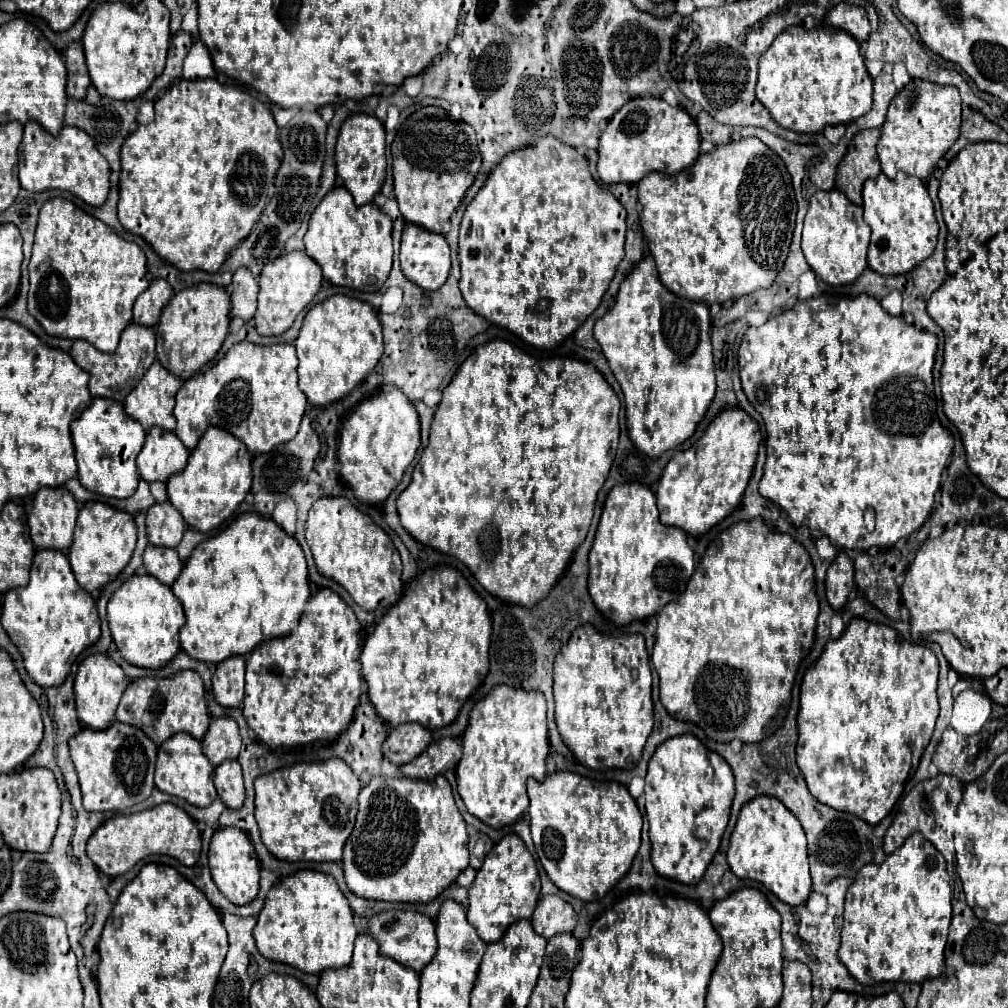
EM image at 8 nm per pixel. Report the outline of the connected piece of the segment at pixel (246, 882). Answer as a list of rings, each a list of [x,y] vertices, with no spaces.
[[[224,827],[216,831],[210,841],[208,861],[210,861],[212,879],[226,899],[230,899],[234,905],[248,905],[256,899],[258,889],[260,889],[258,885],[260,883],[260,863],[258,863],[258,857],[246,833],[242,833],[236,827]]]

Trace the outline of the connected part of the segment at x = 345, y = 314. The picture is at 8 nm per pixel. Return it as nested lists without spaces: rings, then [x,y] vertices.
[[[334,295],[306,313],[294,345],[300,359],[298,387],[310,405],[324,407],[346,397],[372,373],[374,365],[382,357],[384,339],[376,309],[352,297]]]

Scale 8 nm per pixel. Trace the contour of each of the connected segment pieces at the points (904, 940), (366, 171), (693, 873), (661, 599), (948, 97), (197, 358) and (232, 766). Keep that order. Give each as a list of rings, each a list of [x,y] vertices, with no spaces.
[[[912,833],[882,865],[864,865],[846,895],[840,961],[864,985],[882,981],[922,983],[944,973],[944,947],[952,917],[946,861],[920,833]]]
[[[352,115],[348,117],[338,135],[336,143],[336,173],[342,179],[344,187],[354,197],[356,205],[366,205],[374,199],[386,179],[386,133],[382,123],[370,115]]]
[[[690,733],[666,739],[648,763],[644,797],[652,843],[650,861],[656,873],[684,885],[698,885],[720,847],[730,819],[734,799],[730,767]]]
[[[640,483],[616,485],[604,503],[604,511],[598,523],[596,539],[590,551],[590,577],[588,591],[598,611],[614,625],[628,625],[632,621],[644,621],[656,615],[666,603],[678,599],[686,589],[694,573],[694,553],[686,541],[682,529],[666,527],[658,521],[658,507],[654,493]]]
[[[912,79],[890,103],[886,123],[882,125],[882,137],[878,141],[878,157],[882,173],[896,177],[898,171],[928,179],[936,169],[936,163],[952,147],[960,133],[960,93],[948,85],[936,85],[922,79]]]
[[[200,283],[196,287],[190,287],[190,289],[176,293],[170,299],[170,303],[166,305],[166,309],[162,311],[160,323],[156,325],[156,355],[158,355],[158,361],[170,373],[174,373],[176,377],[180,377],[184,381],[194,377],[220,351],[220,347],[222,347],[222,343],[228,335],[228,325],[230,325],[230,295],[224,287],[212,285],[212,283]]]
[[[224,761],[216,767],[214,785],[218,789],[218,797],[230,809],[240,809],[244,803],[244,783],[242,769],[238,761]]]

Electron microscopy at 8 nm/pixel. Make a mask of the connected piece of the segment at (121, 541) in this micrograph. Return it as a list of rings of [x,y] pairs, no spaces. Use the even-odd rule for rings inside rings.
[[[90,501],[78,513],[78,523],[74,531],[74,543],[70,547],[70,565],[76,573],[76,581],[86,591],[102,589],[106,583],[114,581],[118,573],[128,565],[136,547],[136,525],[134,519],[106,503]]]

